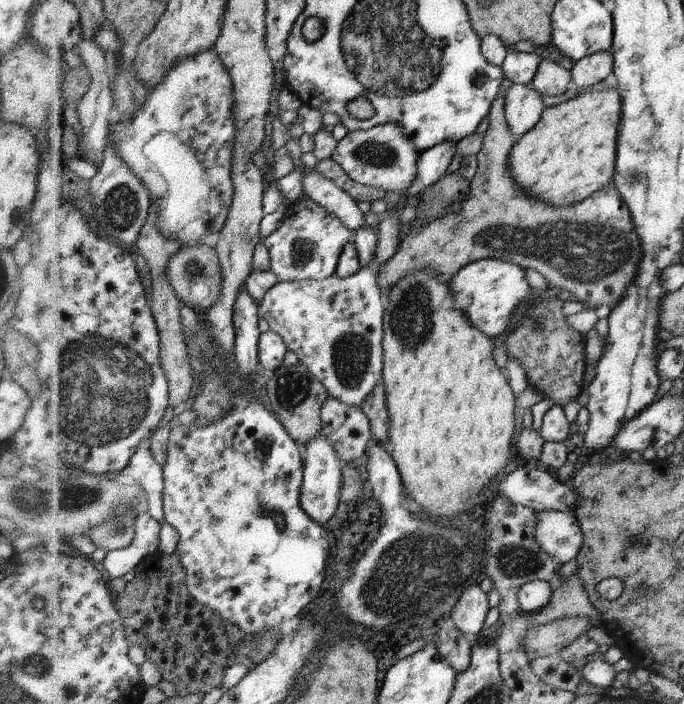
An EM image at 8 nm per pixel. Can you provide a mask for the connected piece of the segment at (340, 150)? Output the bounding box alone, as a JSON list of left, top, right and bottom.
[331,122,420,194]

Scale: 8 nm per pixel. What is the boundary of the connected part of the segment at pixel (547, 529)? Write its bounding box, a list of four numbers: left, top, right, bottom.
[536,511,584,564]

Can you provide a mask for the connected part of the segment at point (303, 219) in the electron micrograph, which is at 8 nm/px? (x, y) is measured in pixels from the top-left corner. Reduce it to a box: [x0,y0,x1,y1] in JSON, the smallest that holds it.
[264,194,350,281]

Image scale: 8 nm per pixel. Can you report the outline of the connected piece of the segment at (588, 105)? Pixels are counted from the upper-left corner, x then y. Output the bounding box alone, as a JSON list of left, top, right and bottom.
[509,88,623,207]

